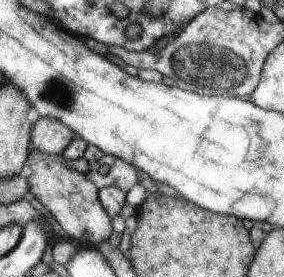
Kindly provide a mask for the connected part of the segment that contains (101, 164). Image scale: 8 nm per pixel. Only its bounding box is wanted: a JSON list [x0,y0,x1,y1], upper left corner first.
[84,154,141,193]

